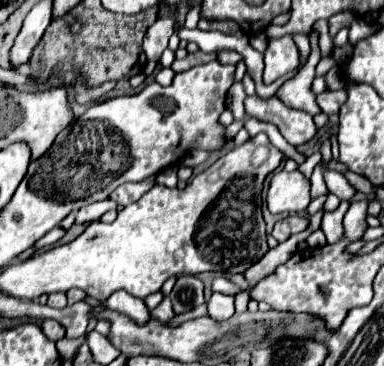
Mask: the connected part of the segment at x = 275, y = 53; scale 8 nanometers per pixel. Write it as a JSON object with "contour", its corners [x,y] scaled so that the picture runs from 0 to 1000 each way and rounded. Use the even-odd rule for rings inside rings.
{"contour":[[[760,98],[698,109],[698,126],[688,137],[688,175],[693,175],[693,186],[688,186],[693,230],[703,230],[719,213],[776,186],[776,131],[771,131]]]}

